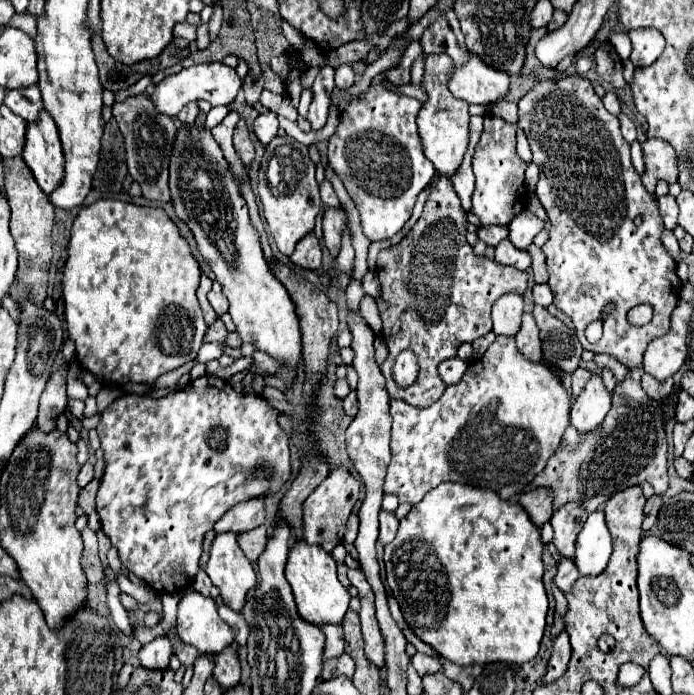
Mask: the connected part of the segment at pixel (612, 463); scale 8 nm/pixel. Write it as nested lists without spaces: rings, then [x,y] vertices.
[[[639,366],[629,370],[623,382],[617,382],[613,390],[613,406],[593,434],[581,434],[569,426],[547,466],[541,470],[541,474],[537,474],[537,478],[533,478],[531,486],[523,488],[521,492],[547,488],[547,492],[553,496],[555,510],[565,502],[581,502],[589,512],[599,510],[607,502],[609,494],[641,482],[649,482],[654,494],[665,494],[669,488],[669,478],[663,410],[657,400],[643,392],[641,374],[643,368]]]

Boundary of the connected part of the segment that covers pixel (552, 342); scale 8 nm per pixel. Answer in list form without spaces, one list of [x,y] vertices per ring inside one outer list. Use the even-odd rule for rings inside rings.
[[[535,306],[533,318],[541,330],[543,360],[557,366],[561,372],[573,372],[581,362],[583,346],[575,336],[575,330],[567,328],[561,320],[551,316],[547,308]]]

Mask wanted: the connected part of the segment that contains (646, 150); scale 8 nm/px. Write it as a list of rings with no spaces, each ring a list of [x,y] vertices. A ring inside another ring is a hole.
[[[649,138],[641,144],[643,148],[643,162],[645,162],[645,174],[641,176],[645,188],[655,196],[655,186],[659,180],[673,184],[677,182],[677,154],[671,150],[669,144],[661,142],[659,138]]]

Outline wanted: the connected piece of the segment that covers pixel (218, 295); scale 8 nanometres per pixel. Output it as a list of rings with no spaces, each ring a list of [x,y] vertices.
[[[213,282],[213,288],[211,288],[211,292],[209,292],[209,302],[211,302],[211,306],[213,306],[213,310],[217,312],[217,316],[221,316],[221,314],[225,314],[227,312],[227,308],[229,308],[229,302],[227,302],[227,298],[225,298],[225,294],[221,292],[221,284],[219,282]]]

